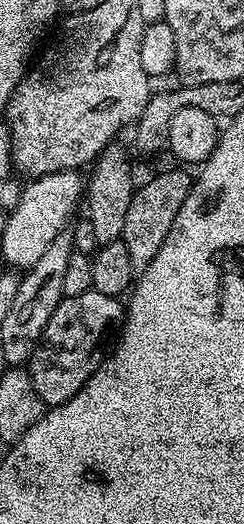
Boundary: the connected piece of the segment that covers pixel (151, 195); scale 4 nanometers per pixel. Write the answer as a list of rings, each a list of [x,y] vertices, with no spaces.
[[[177,170],[181,171],[161,171],[158,175],[151,176],[142,187],[140,184],[133,192],[120,242],[127,245],[134,272],[144,271],[147,265],[151,265],[151,261],[155,261],[155,253],[163,249],[163,241],[167,241],[167,233],[171,233],[171,225],[175,222],[183,201],[187,201],[193,191],[194,176],[185,172],[188,170]]]

